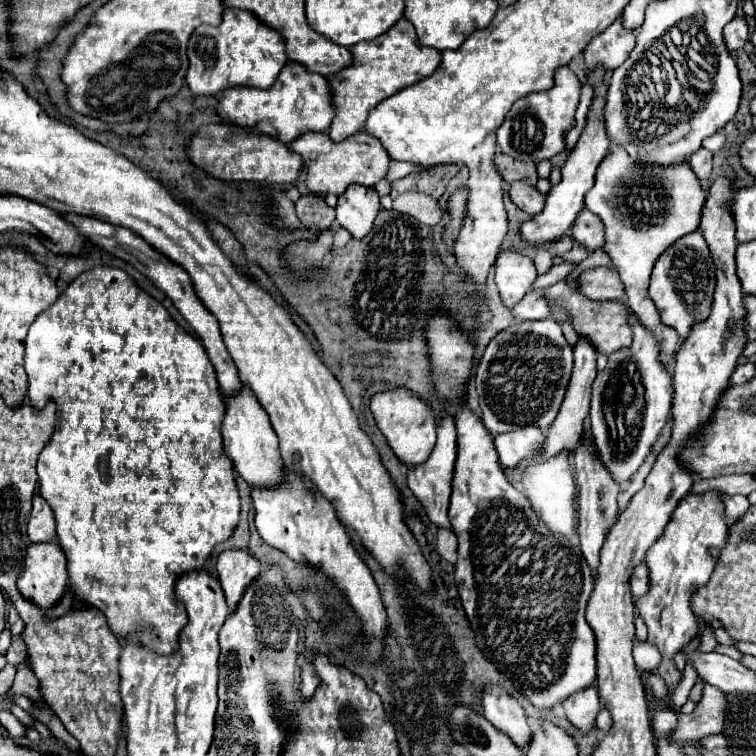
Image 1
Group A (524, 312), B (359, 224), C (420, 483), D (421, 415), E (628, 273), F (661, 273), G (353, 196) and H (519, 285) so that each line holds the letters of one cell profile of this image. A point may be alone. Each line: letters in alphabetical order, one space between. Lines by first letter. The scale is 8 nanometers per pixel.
A
B G
C
D
E
F
H

